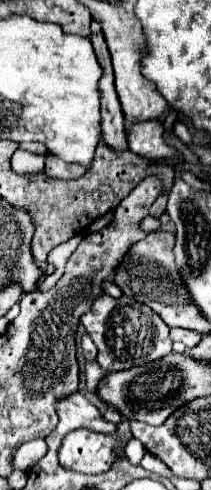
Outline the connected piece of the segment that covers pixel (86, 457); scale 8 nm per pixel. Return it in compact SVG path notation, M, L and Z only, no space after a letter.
M128 420L118 424L118 434L106 436L90 430L70 432L60 446L60 464L84 474L98 474L110 468L118 448L124 448L132 436Z

